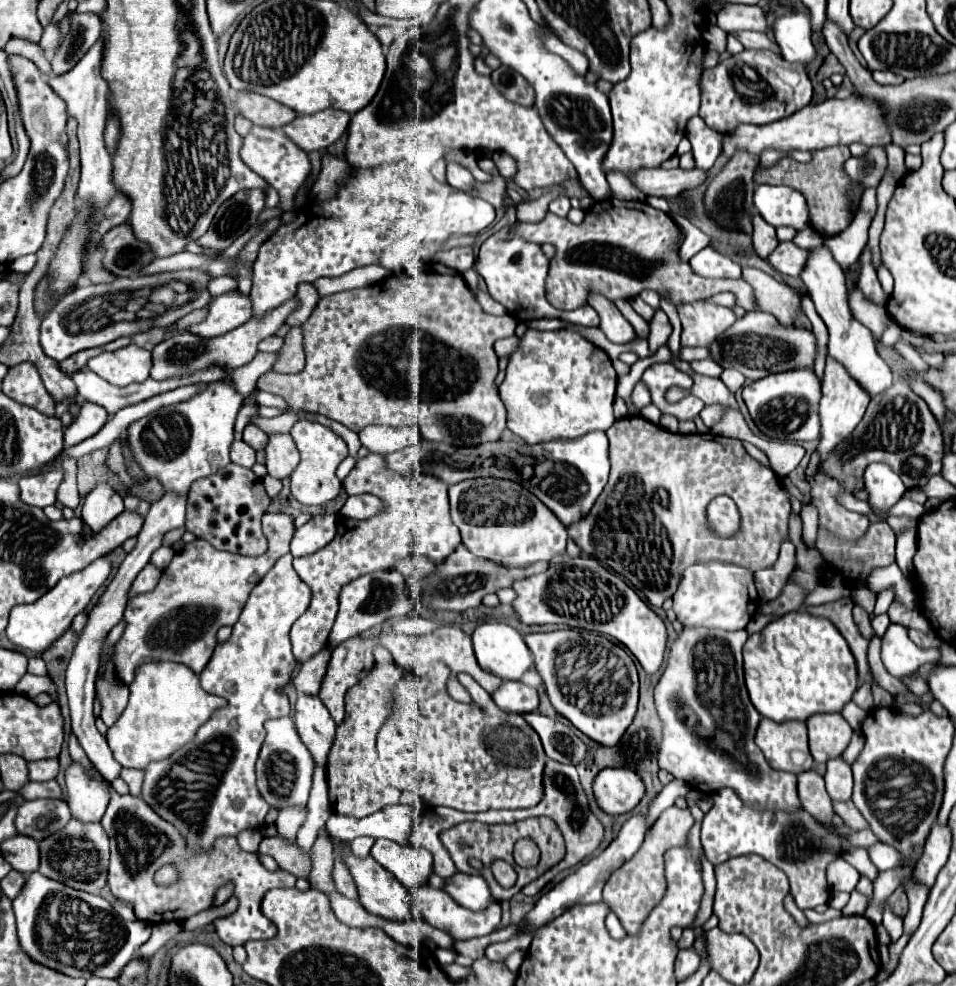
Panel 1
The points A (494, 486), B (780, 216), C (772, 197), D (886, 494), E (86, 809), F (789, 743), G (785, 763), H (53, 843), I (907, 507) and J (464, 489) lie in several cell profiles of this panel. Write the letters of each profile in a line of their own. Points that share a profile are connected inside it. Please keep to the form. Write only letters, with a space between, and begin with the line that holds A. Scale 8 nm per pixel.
A J
B C
D
E
F G
H
I

